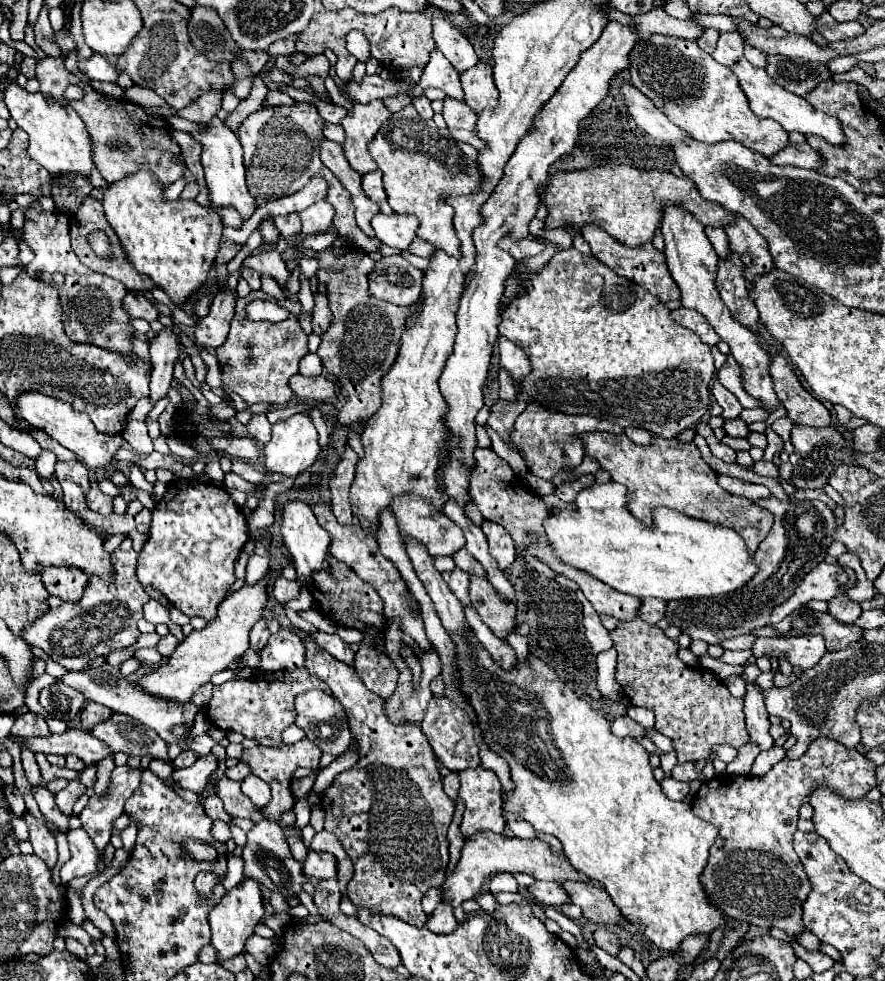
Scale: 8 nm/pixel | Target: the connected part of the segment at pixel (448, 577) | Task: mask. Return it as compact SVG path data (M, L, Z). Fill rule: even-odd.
M454 569L454 571L450 571L450 573L444 573L442 575L444 577L444 581L448 583L448 587L450 587L450 591L458 597L458 601L466 607L466 605L470 605L470 597L468 597L468 575L464 573L464 571L460 571L460 569Z

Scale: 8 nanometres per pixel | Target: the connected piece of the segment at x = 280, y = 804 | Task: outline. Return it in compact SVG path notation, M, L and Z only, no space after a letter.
M302 739L298 743L292 743L292 745L284 745L280 749L270 749L270 747L250 747L243 751L242 760L245 761L250 769L251 773L254 773L256 777L260 777L262 781L266 781L272 789L272 801L268 803L268 817L272 821L278 821L282 813L286 811L292 811L294 807L294 795L290 791L290 783L292 783L292 775L298 767L318 767L320 763L320 757L322 757L322 751L318 747L314 747L308 739Z

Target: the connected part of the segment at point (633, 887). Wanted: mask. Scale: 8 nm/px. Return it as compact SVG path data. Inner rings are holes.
M470 631L470 643L466 643L462 637L458 635L452 635L454 643L456 643L456 659L458 659L458 665L460 665L460 687L462 687L462 693L468 697L470 705L474 707L476 715L478 715L478 727L482 729L482 735L484 735L484 741L488 743L488 747L498 753L500 757L504 757L510 765L510 771L512 771L512 781L516 785L514 793L512 795L504 795L504 811L510 811L510 813L516 813L520 817L524 817L528 823L532 823L532 827L536 827L536 831L544 831L548 835L554 835L562 847L564 847L564 853L568 855L568 861L572 863L574 869L586 873L588 877L592 877L594 881L600 881L606 889L606 893L612 897L614 905L622 911L622 915L644 935L646 941L650 941L652 945L656 945L658 949L662 951L668 951L668 953L676 953L680 949L680 943L690 937L690 935L696 935L696 933L712 933L716 931L718 927L726 925L728 923L728 917L712 907L706 891L704 891L704 885L700 883L700 875L708 863L708 851L712 847L712 843L716 841L718 837L718 831L714 825L702 821L700 817L696 817L690 809L688 803L682 803L682 801L670 801L662 789L660 789L660 783L654 779L654 773L652 773L652 767L650 767L650 761L648 761L648 751L638 745L632 737L628 739L620 739L616 735L610 733L610 721L596 709L590 707L588 701L580 699L574 691L570 691L560 679L558 675L554 673L554 669L550 665L546 665L542 659L536 659L530 655L530 663L524 665L524 663L518 663L516 667L518 669L512 669L512 671L502 671L494 661L492 657L488 655L488 651L482 647L482 643L476 639L476 635Z

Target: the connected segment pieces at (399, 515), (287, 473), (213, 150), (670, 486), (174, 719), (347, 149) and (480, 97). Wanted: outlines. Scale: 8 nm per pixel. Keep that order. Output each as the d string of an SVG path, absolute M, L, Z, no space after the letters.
M404 495L404 497L398 497L394 503L392 503L392 513L396 515L396 521L398 521L398 531L402 537L406 539L412 539L412 541L418 541L426 547L428 555L434 559L434 557L440 557L440 555L454 555L456 551L460 551L466 543L460 527L450 519L446 517L444 513L436 513L422 497L418 495Z
M296 413L286 421L272 425L272 439L264 445L264 467L268 473L278 473L282 477L298 477L308 465L318 457L318 433L308 415Z
M212 119L208 123L208 129L194 135L194 139L198 143L202 143L204 153L202 153L202 167L204 167L204 177L208 183L208 201L210 207L220 209L220 207L234 207L242 221L250 219L252 213L258 209L256 199L250 195L248 187L246 187L246 177L244 177L244 163L242 163L242 147L238 137L228 131L228 127L220 121L220 119Z
M584 433L582 443L584 453L596 459L600 463L600 469L610 473L612 481L622 483L628 489L626 507L636 519L644 523L650 521L654 507L664 505L682 511L688 517L736 529L736 533L746 541L746 547L752 555L772 529L772 515L766 509L756 507L744 497L730 495L718 485L716 471L712 471L700 457L694 441L680 443L678 439L654 437L654 443L650 447L642 447L634 445L624 433Z
M104 663L104 665L96 667L96 669L84 671L84 673L82 673L82 671L70 673L70 671L68 671L68 673L62 675L58 681L64 683L64 685L68 685L68 687L78 689L86 699L96 701L96 703L100 703L100 705L106 705L106 707L110 707L110 709L116 711L116 713L132 715L132 717L138 719L140 723L152 727L166 743L178 743L184 751L188 751L186 741L174 737L174 735L170 733L170 727L172 727L172 725L182 725L182 723L192 723L192 721L194 721L194 715L196 715L196 711L198 711L194 705L182 705L182 707L180 707L180 703L174 703L174 701L170 703L170 701L166 701L166 699L152 697L152 695L144 693L142 689L138 689L130 679L122 677L118 667L112 667L112 665L108 665L108 663Z
M370 101L366 105L354 103L354 109L342 119L342 127L346 131L344 141L344 157L352 165L352 169L360 175L376 169L374 159L368 153L368 143L378 133L380 125L388 121L392 113L384 107L382 101Z
M480 61L476 67L464 71L460 75L462 89L466 93L466 103L480 115L484 107L496 107L498 103L498 89L492 79L490 63Z

